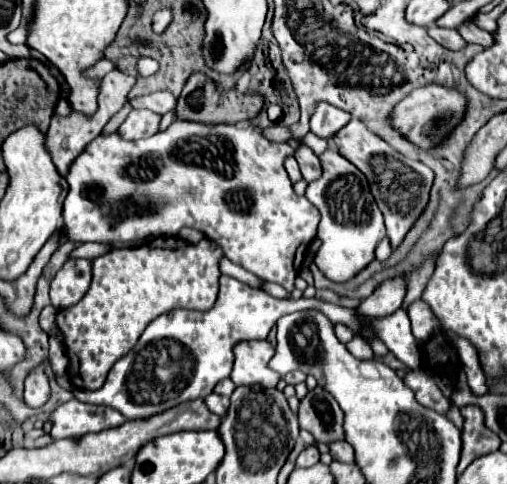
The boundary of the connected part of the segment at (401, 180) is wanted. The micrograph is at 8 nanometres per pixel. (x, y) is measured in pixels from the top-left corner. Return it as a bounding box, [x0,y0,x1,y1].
[332,118,434,250]

